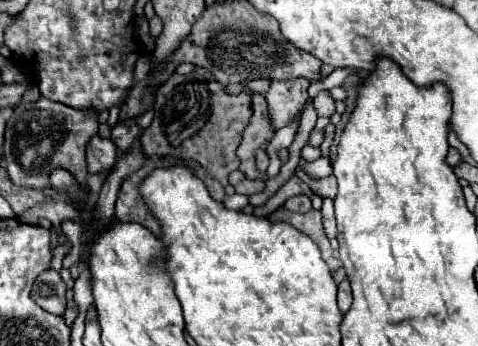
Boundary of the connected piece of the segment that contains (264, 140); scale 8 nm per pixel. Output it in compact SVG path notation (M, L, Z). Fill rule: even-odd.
M261 93L253 95L253 117L249 127L243 131L243 141L237 149L237 155L241 159L241 171L249 177L249 179L267 179L265 175L257 173L255 169L255 151L265 147L271 137L275 135L275 131L269 125L269 113L267 113L267 99Z

